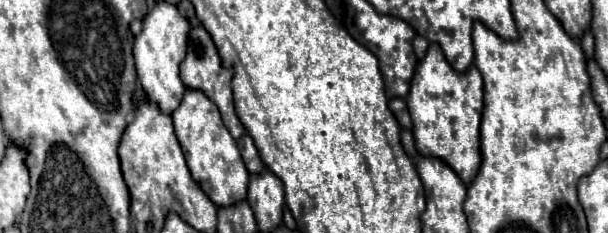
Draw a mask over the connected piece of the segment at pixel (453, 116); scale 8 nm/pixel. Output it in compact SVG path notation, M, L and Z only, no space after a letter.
M431 44L411 80L407 106L419 156L447 162L465 186L469 186L471 178L475 178L475 170L479 170L479 122L483 114L483 80L479 70L471 66L463 74L455 72L439 44Z

